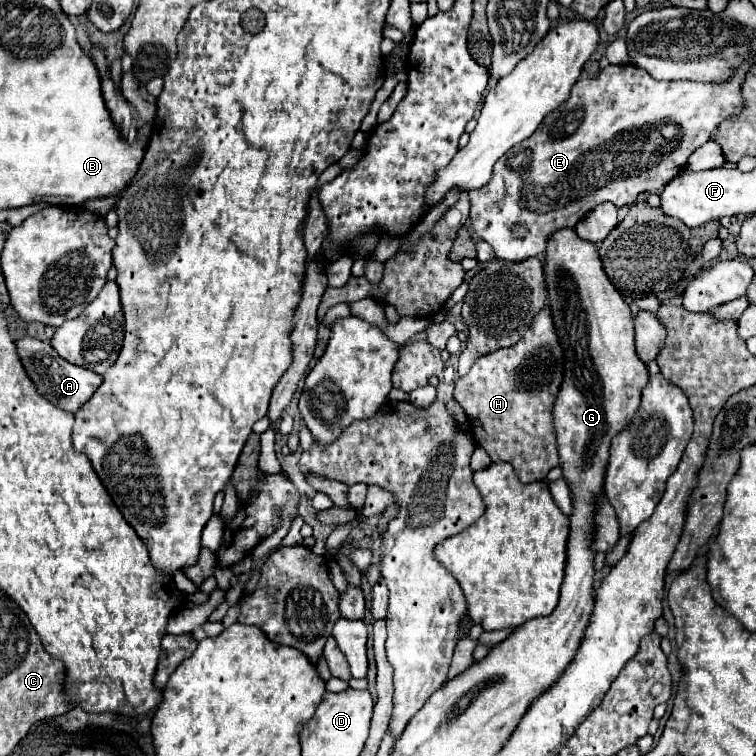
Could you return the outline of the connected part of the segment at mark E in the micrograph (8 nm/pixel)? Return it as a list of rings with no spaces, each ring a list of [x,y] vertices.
[[[633,64],[607,66],[597,78],[575,82],[569,100],[541,122],[539,130],[527,138],[529,142],[523,140],[505,152],[497,160],[491,180],[483,188],[469,192],[471,222],[477,236],[493,246],[497,258],[521,262],[541,256],[553,232],[575,228],[581,218],[603,202],[611,202],[619,208],[633,204],[643,192],[661,192],[663,186],[685,168],[691,152],[713,138],[715,126],[719,126],[723,118],[741,112],[741,88],[749,68],[751,66],[741,66],[735,78],[713,86],[691,80],[659,82]]]

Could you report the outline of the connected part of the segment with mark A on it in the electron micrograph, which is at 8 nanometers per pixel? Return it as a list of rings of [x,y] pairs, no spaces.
[[[25,336],[25,338],[17,340],[17,350],[19,350],[21,362],[23,362],[29,378],[37,386],[39,394],[45,396],[51,404],[55,404],[55,406],[59,406],[59,408],[63,408],[67,412],[75,414],[93,396],[95,388],[99,388],[99,384],[101,384],[99,374],[91,374],[91,370],[87,370],[87,368],[69,364],[59,354],[55,354],[55,350],[53,350],[53,346],[49,342],[41,342],[37,338]]]

